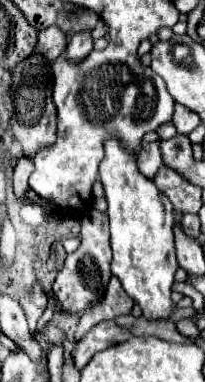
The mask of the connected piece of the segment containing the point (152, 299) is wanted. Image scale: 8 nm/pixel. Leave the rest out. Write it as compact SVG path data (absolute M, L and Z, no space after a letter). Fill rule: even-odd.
M119 141L105 143L105 157L99 165L99 177L105 187L105 199L109 203L111 225L111 249L113 263L111 273L121 281L125 293L141 307L147 319L171 319L175 309L171 291L175 283L177 259L173 243L175 211L171 201L161 195L155 183L143 177L137 169L137 159L119 145Z

